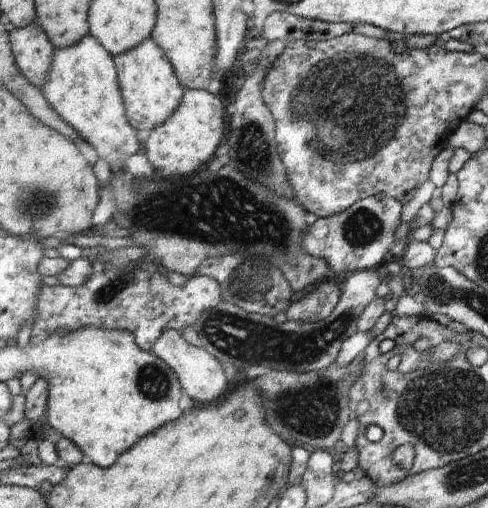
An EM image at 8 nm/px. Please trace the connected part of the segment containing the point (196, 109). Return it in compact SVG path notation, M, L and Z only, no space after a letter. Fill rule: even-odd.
M186 88L179 111L161 127L154 129L146 141L145 151L156 171L163 177L185 177L209 165L216 158L215 153L225 139L227 131L227 111L217 94L208 90Z

